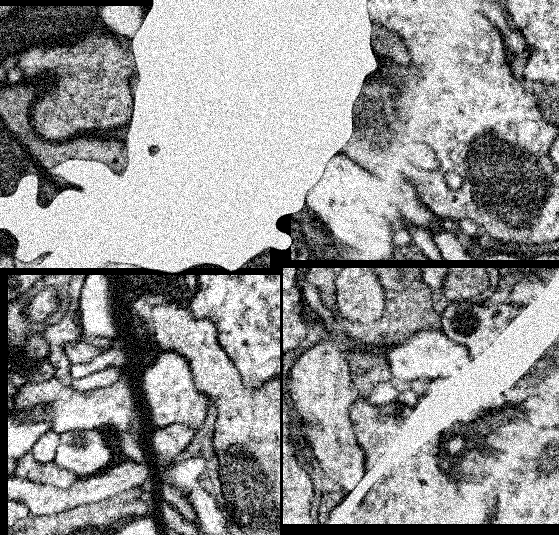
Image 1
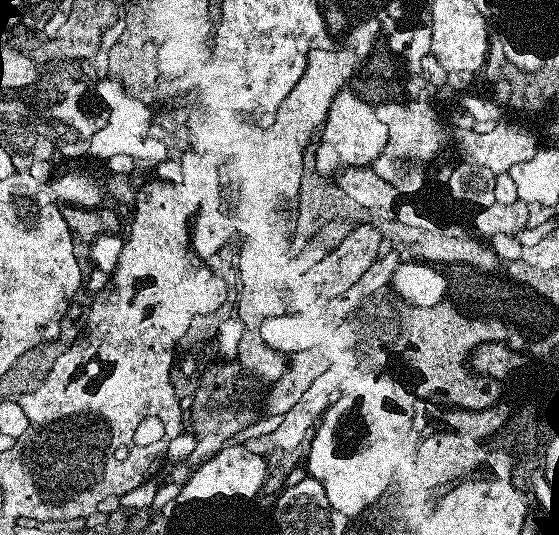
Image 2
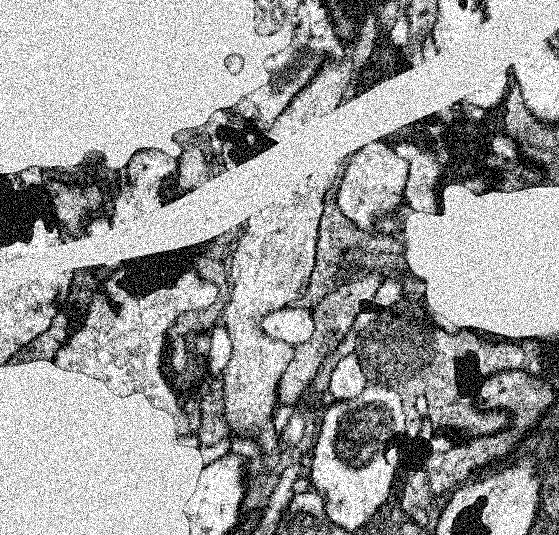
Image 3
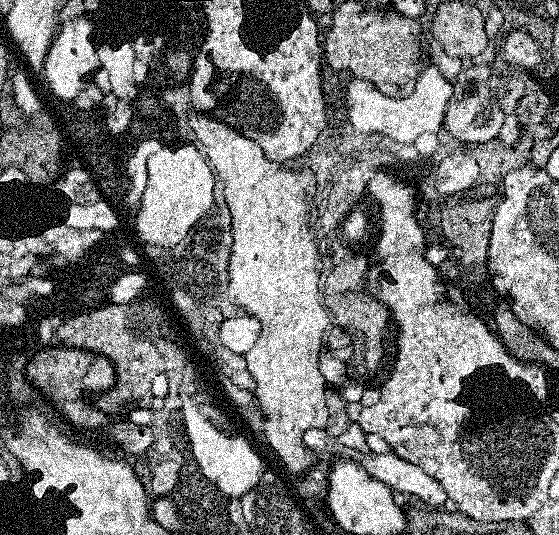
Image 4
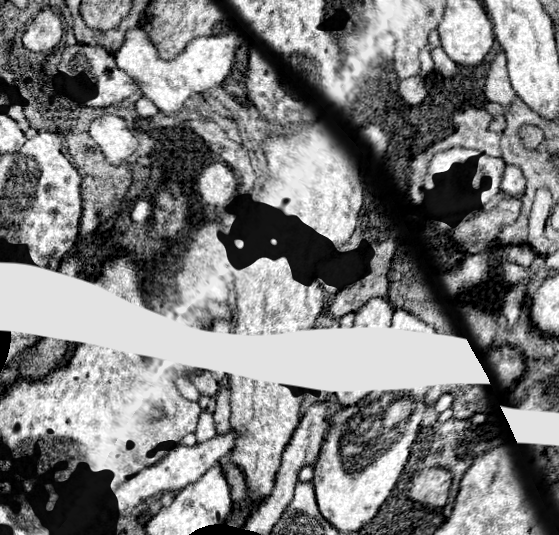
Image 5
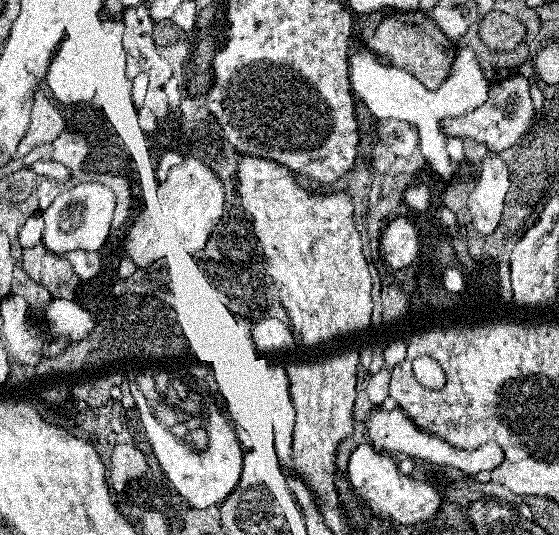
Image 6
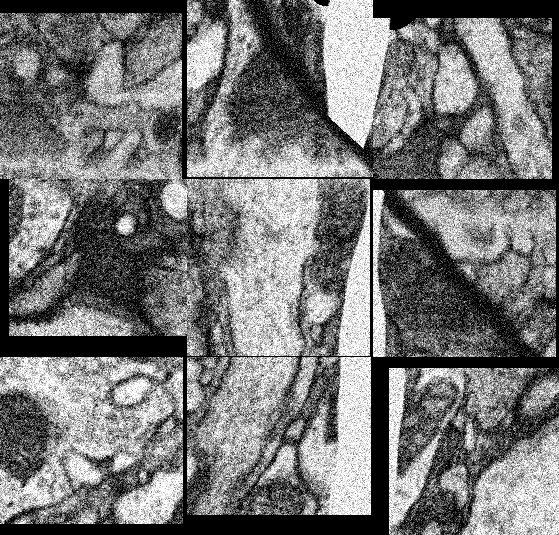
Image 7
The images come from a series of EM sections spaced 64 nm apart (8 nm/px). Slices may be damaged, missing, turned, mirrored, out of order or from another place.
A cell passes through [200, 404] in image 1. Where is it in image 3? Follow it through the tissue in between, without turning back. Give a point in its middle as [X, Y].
[373, 187]

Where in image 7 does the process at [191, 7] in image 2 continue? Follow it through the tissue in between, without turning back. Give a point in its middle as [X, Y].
[153, 48]

